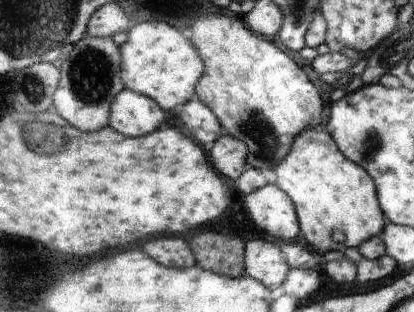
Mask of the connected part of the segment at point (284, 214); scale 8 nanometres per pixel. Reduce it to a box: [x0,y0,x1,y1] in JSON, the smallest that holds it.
[245,186,299,240]

